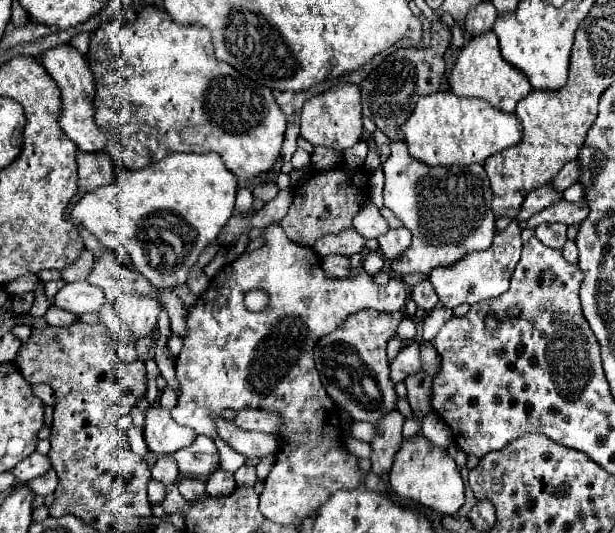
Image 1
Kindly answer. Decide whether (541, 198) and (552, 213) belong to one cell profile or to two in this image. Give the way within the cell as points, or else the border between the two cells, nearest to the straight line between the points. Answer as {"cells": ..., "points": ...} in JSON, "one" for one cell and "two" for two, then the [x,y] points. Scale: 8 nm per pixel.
{"cells":"two","points":[[520,223],[528,220],[537,212],[543,210],[543,208],[547,208],[547,206],[562,199]]}

